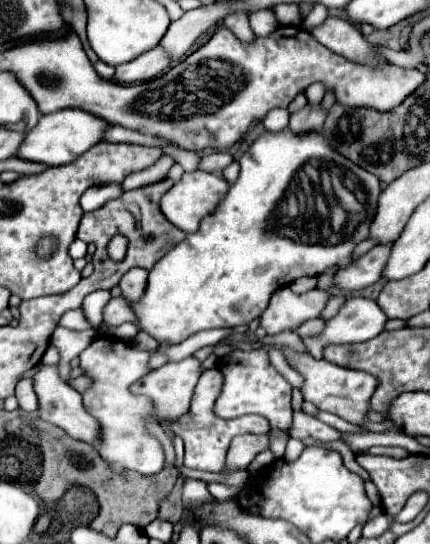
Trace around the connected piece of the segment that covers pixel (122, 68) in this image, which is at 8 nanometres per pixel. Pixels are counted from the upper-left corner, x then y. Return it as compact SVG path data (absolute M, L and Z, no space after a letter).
M154 47L152 51L142 53L134 61L118 65L114 73L114 81L116 83L146 81L162 73L166 67L170 67L170 59L166 59L166 51L162 51L162 47Z

